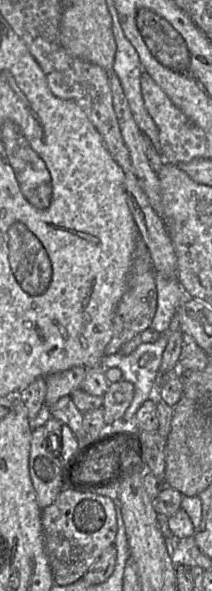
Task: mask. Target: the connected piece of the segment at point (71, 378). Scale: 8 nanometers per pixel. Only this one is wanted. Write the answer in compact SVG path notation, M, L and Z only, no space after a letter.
M75 366L68 370L48 375L46 377L45 404L52 406L61 397L71 395L75 390L81 388L86 371L87 368L85 367Z

